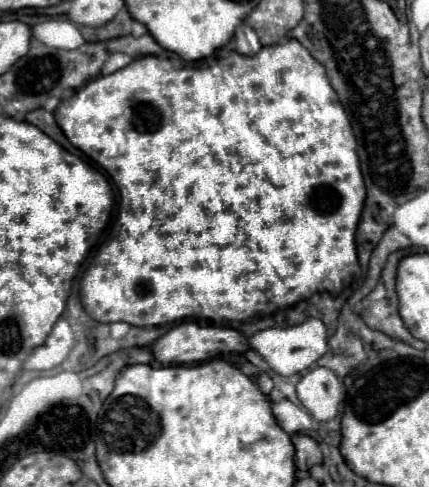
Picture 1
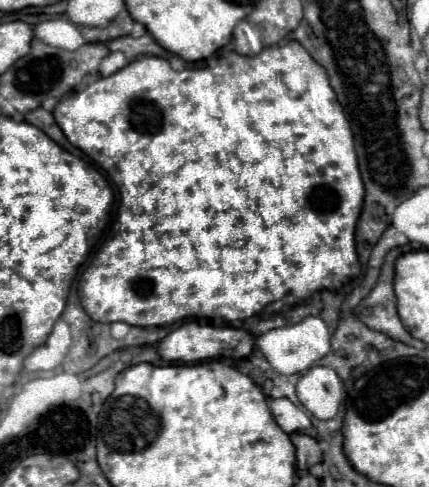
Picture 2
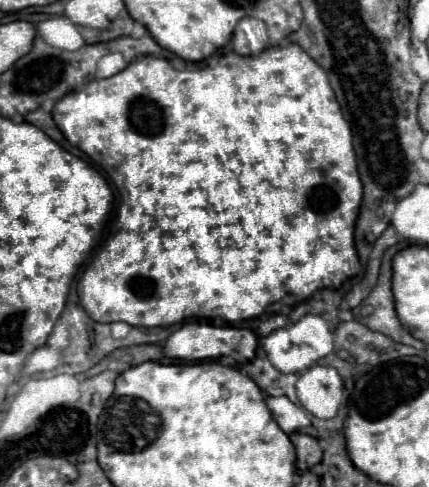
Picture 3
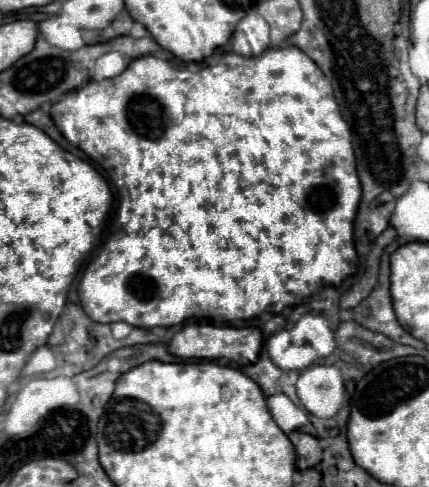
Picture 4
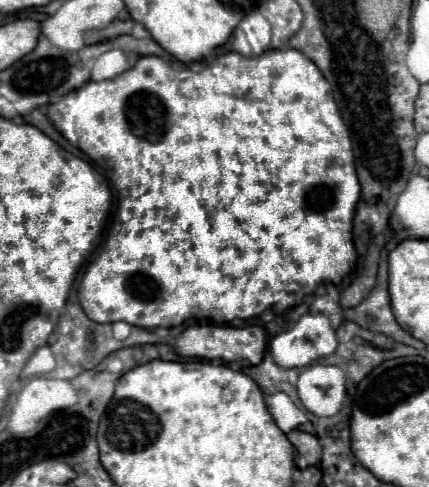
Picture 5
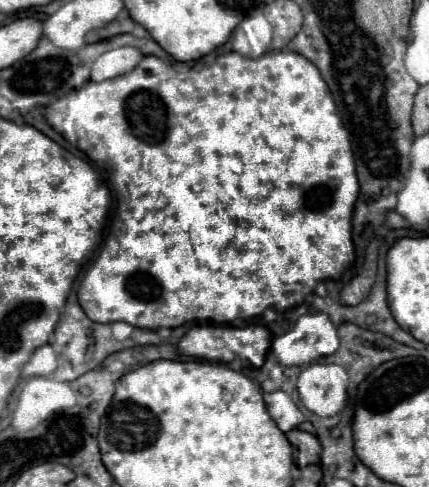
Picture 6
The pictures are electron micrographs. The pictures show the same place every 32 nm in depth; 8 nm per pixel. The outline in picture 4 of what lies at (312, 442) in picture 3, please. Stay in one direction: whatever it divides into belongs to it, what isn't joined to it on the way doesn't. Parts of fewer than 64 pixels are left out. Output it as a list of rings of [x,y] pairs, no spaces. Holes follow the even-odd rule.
[[[290,432],[288,438],[294,444],[298,454],[298,460],[296,460],[298,470],[308,470],[322,460],[322,448],[314,436],[304,432]]]

